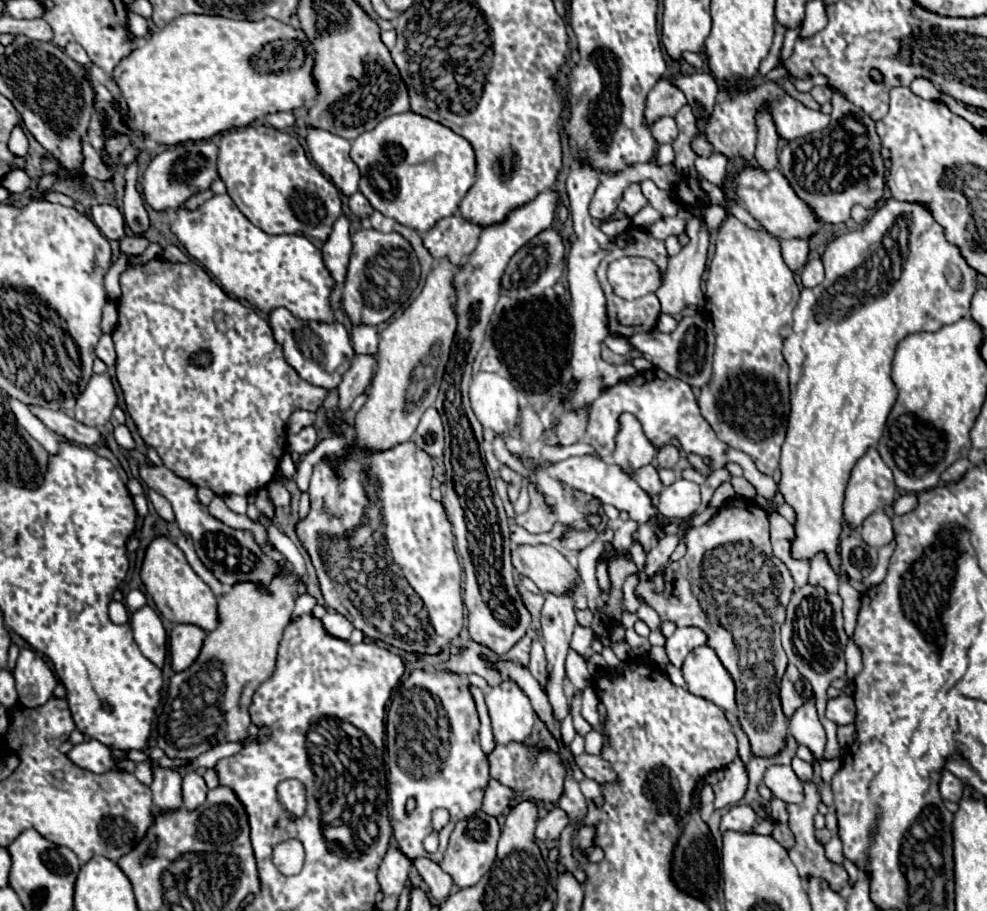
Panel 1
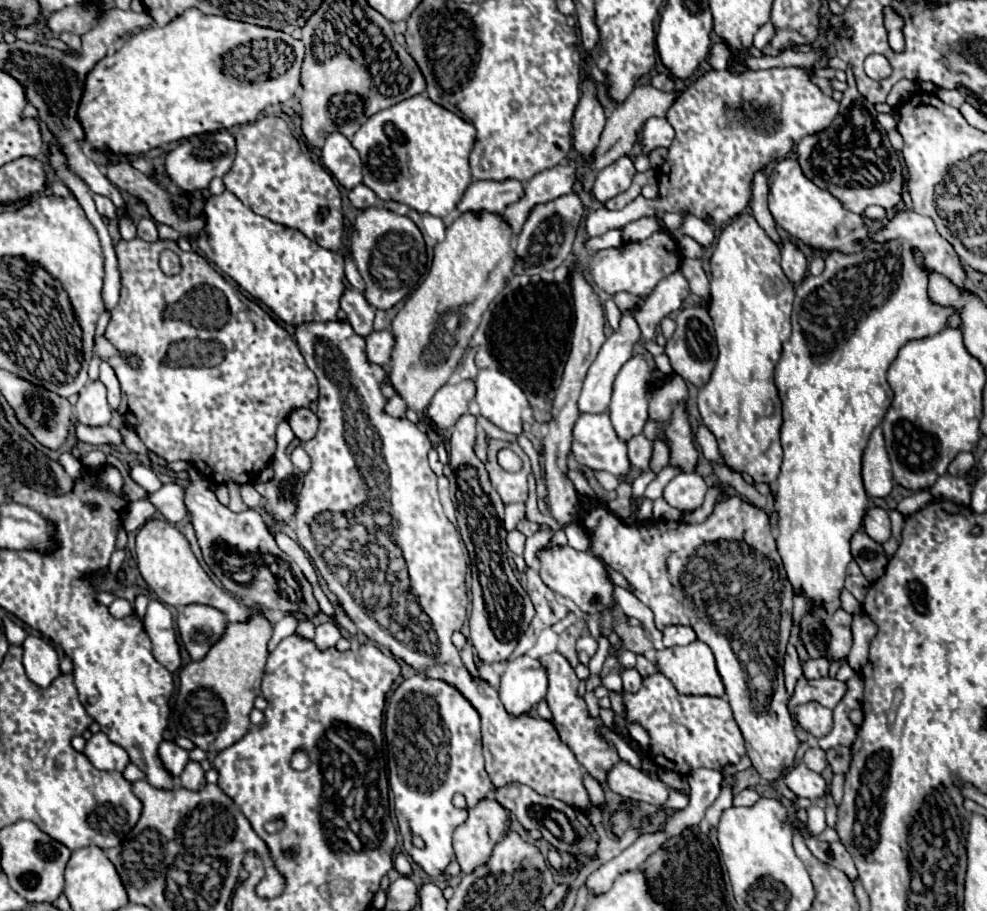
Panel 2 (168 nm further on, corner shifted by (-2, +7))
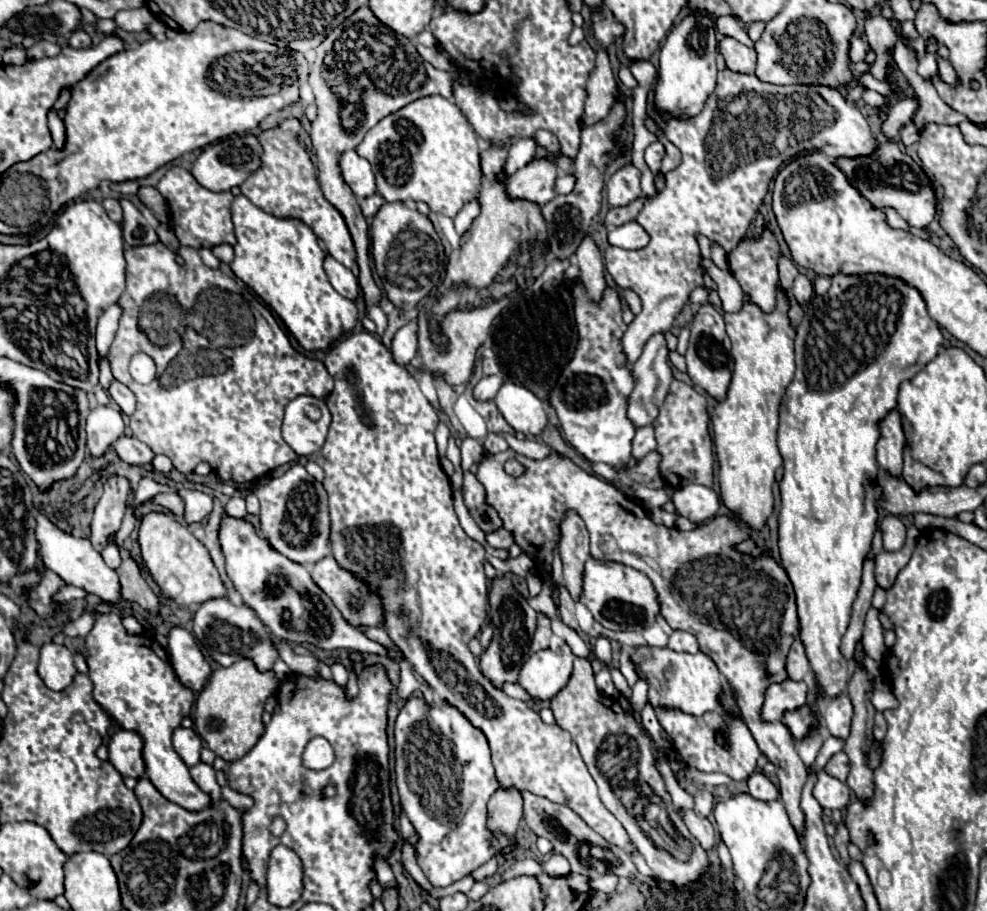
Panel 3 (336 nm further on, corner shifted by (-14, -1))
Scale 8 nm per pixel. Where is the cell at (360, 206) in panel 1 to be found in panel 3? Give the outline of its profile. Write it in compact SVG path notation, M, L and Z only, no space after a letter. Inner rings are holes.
M374 194L374 196L368 196L368 198L360 200L360 208L362 208L362 214L366 218L372 218L382 204L384 204L384 198L380 194Z

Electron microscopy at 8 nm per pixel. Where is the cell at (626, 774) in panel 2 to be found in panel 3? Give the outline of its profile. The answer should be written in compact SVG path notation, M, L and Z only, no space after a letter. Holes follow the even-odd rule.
M684 810L680 814L682 814L684 824L698 838L698 842L704 846L704 850L712 850L716 846L716 842L718 842L718 832L712 828L710 820L698 816L694 810Z

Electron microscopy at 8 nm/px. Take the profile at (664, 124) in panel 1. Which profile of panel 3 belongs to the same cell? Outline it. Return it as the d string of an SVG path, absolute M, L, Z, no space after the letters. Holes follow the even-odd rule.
M654 142L646 148L646 154L644 154L644 160L648 164L648 168L652 170L652 174L658 174L660 172L660 162L662 162L662 156L664 156L664 146L660 142Z

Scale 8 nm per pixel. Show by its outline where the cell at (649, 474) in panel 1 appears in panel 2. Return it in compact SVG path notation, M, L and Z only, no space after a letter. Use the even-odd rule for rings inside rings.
M634 436L634 440L628 444L628 458L632 466L648 472L652 460L652 442L646 436Z

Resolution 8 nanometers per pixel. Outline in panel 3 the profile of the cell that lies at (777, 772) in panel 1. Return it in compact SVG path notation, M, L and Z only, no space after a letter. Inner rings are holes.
M824 770L818 774L818 782L814 786L814 798L820 802L822 808L834 810L834 808L846 808L850 804L850 788L826 774Z

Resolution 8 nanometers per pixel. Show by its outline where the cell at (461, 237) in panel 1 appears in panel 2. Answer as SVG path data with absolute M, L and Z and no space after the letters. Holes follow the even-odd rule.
M490 180L472 182L456 208L460 214L466 212L472 212L476 216L480 216L482 212L500 214L502 208L522 198L522 188L524 186L518 184L518 180L506 180L506 184L494 184Z

